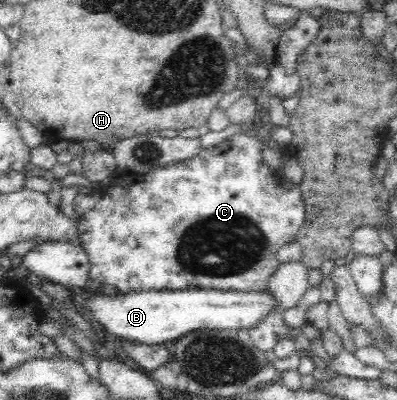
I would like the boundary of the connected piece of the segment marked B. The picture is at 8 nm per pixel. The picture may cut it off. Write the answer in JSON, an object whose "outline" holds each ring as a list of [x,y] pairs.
{"outline":[[[214,289],[184,290],[130,290],[116,296],[92,294],[82,308],[90,313],[94,322],[101,324],[104,332],[114,334],[117,342],[128,341],[144,345],[170,346],[182,334],[198,328],[250,329],[260,322],[278,303],[269,291],[246,293]]]}

